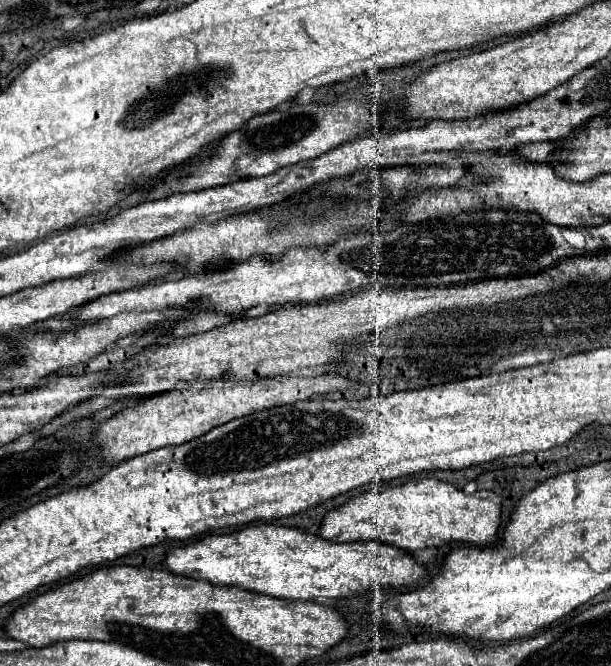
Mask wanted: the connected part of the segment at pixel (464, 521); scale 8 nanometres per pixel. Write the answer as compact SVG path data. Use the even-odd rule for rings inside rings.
M413 478L398 487L368 490L346 505L326 513L318 535L334 543L376 539L408 551L444 547L450 543L484 547L498 541L500 515L502 497L494 491L476 491L468 495L462 489L435 478Z

